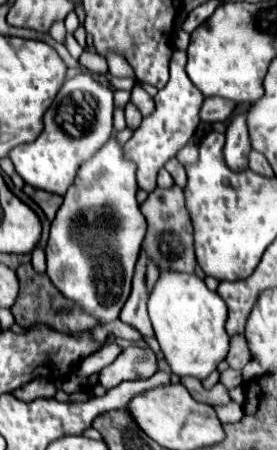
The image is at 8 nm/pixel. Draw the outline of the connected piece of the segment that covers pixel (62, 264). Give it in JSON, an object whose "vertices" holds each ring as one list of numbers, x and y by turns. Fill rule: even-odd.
{"vertices":[[110,139,100,153,96,153,90,161,86,161,72,187,64,195,64,203,58,209,52,225,50,225,50,239,46,245,46,263,48,263,48,277,52,283,58,287,58,291,74,299,78,305,82,305,90,315,100,319,100,323,108,323,112,319,118,319,120,309,124,307,130,287,132,287,132,275,134,275,134,265,140,255,140,245,146,233,146,219,138,209,136,201,136,165,132,161,124,159,122,145,116,143,116,139],[96,215,104,215,106,223,100,223],[92,223,98,225,98,231,92,233]]}

